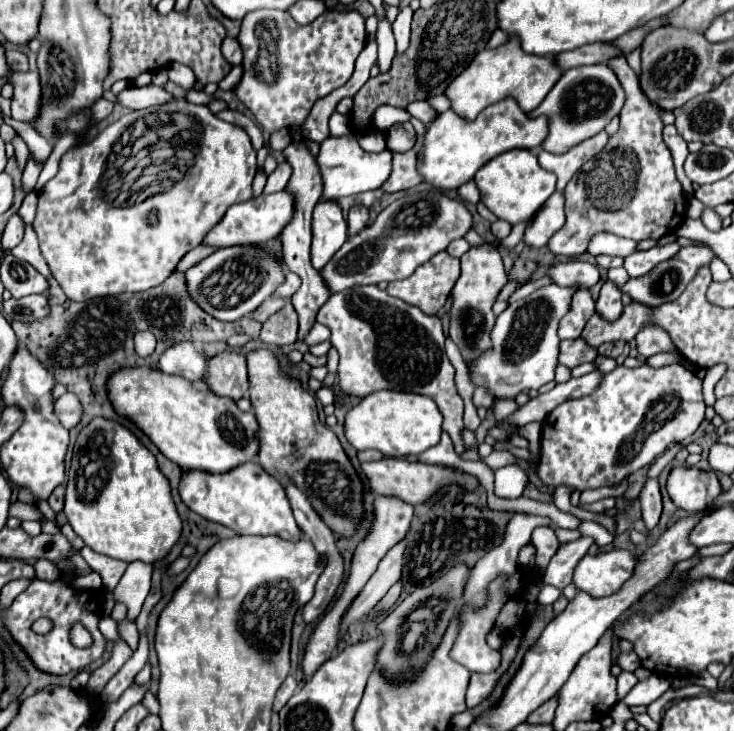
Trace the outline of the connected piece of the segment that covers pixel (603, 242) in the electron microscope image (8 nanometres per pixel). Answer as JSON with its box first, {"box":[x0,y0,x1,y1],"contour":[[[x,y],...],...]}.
{"box":[588,232,638,256],"contour":[[[600,232],[592,238],[590,246],[588,246],[588,254],[598,256],[598,254],[608,254],[608,256],[630,256],[632,252],[638,250],[638,242],[636,240],[628,240],[628,238],[620,238],[614,234],[606,234]]]}

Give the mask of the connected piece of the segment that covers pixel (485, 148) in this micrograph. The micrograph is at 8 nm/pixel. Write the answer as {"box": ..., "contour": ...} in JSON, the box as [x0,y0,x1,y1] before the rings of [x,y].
{"box":[418,98,548,190],"contour":[[[512,98],[488,106],[474,122],[464,122],[452,114],[452,110],[440,114],[430,122],[424,142],[418,152],[418,172],[426,184],[438,190],[456,190],[470,182],[474,174],[498,154],[514,148],[536,148],[542,144],[544,134],[548,134],[546,118],[528,118]]]}

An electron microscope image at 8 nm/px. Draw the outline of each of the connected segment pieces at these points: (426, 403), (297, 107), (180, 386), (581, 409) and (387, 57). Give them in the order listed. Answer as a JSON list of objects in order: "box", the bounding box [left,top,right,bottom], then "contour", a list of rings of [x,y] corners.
[{"box":[346,390,442,458],"contour":[[[380,390],[362,398],[354,408],[348,410],[346,420],[346,438],[356,450],[378,450],[388,458],[404,458],[418,456],[430,446],[438,444],[442,432],[442,414],[432,402],[432,398],[424,398],[412,392],[396,392],[396,390]]]},{"box":[234,10,366,134],"contour":[[[256,10],[246,14],[238,34],[244,52],[244,72],[234,94],[268,134],[302,126],[316,100],[350,80],[364,40],[366,18],[356,10],[330,10],[306,26],[298,24],[286,10]]]},{"box":[108,366,260,474],"contour":[[[144,366],[132,370],[120,370],[120,374],[112,376],[112,384],[108,384],[108,392],[112,394],[112,406],[116,408],[116,412],[128,416],[160,448],[160,452],[172,462],[176,462],[182,470],[224,474],[240,464],[254,460],[254,456],[258,456],[260,452],[258,422],[252,412],[242,412],[232,398],[198,390],[190,382],[184,382],[184,378],[176,378],[158,372],[156,368],[144,368]]]},{"box":[538,364,706,490],"contour":[[[640,364],[638,368],[618,366],[604,378],[604,386],[600,386],[596,394],[562,402],[542,422],[538,478],[544,484],[570,486],[576,490],[588,490],[606,484],[618,486],[632,472],[656,460],[670,444],[692,436],[704,420],[704,410],[706,404],[702,396],[702,378],[698,378],[694,370],[682,364],[670,364],[662,368],[652,368],[648,364]]]},{"box":[376,20,394,72],"contour":[[[388,20],[378,22],[378,32],[376,32],[376,42],[378,42],[378,58],[376,64],[380,72],[388,72],[392,58],[394,58],[394,34],[392,26]]]}]

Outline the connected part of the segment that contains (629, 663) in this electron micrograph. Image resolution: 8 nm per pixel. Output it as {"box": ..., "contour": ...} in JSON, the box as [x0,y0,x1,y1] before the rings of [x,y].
{"box":[618,652,640,672],"contour":[[[622,652],[618,658],[618,664],[622,666],[622,670],[634,672],[640,666],[640,658],[636,656],[636,652]]]}

